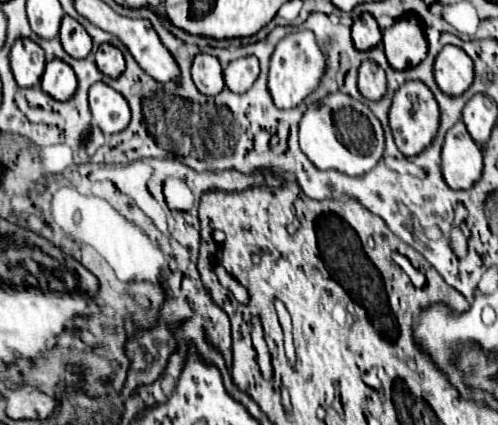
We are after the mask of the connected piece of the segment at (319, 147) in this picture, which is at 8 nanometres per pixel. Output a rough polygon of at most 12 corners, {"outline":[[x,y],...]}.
{"outline":[[341,91],[309,105],[299,147],[317,169],[363,175],[383,129]]}

